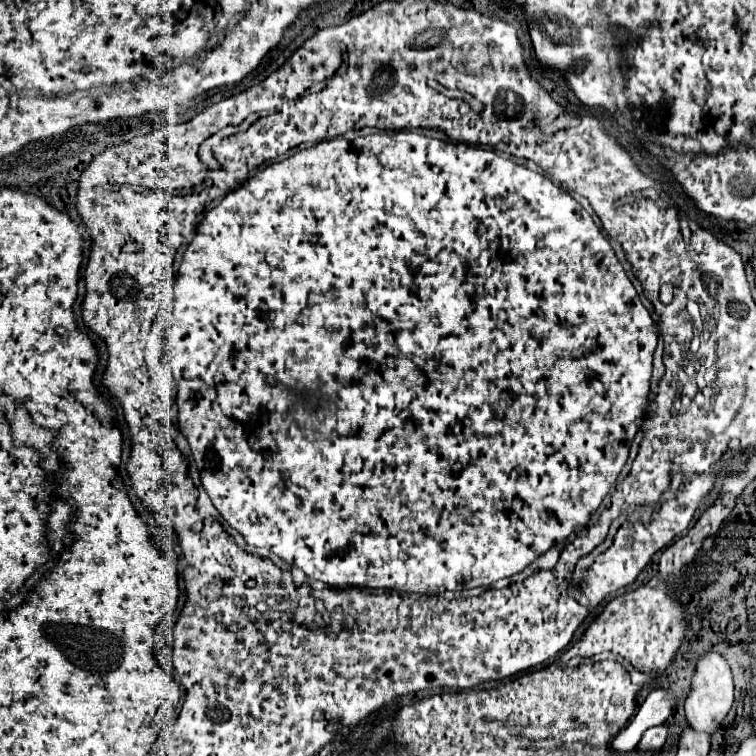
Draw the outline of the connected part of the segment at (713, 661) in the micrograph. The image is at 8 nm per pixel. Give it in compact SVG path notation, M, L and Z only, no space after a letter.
M709 651L697 661L697 667L695 667L695 673L693 673L693 679L691 679L691 689L689 689L689 695L685 699L687 721L697 731L713 733L713 731L719 729L719 725L725 719L725 715L731 709L731 705L733 705L731 669L729 669L727 661L719 653Z

